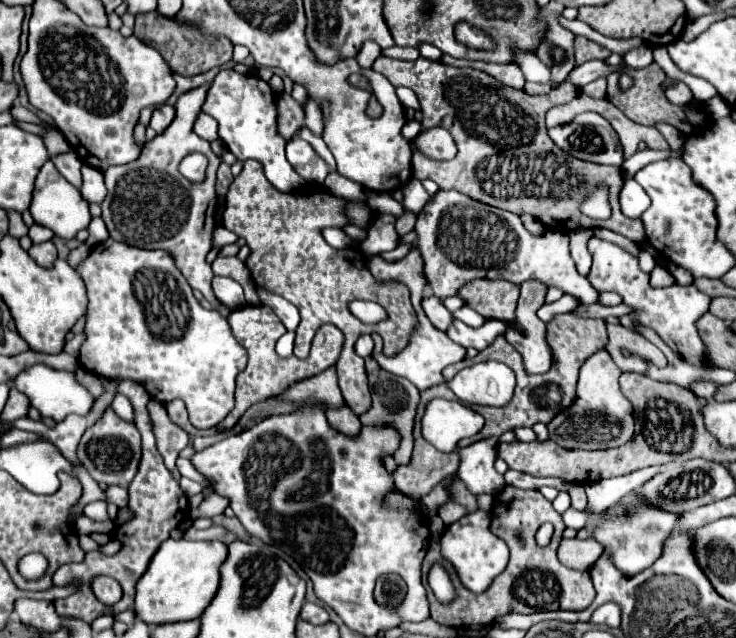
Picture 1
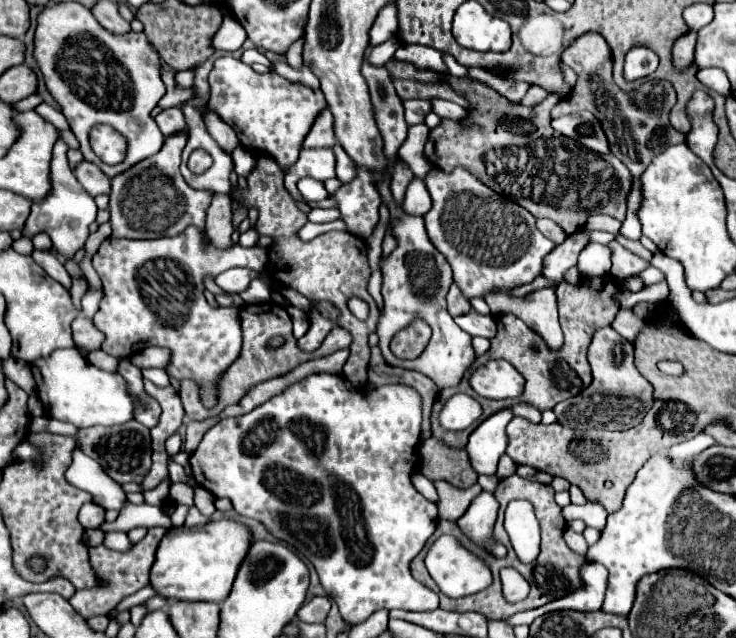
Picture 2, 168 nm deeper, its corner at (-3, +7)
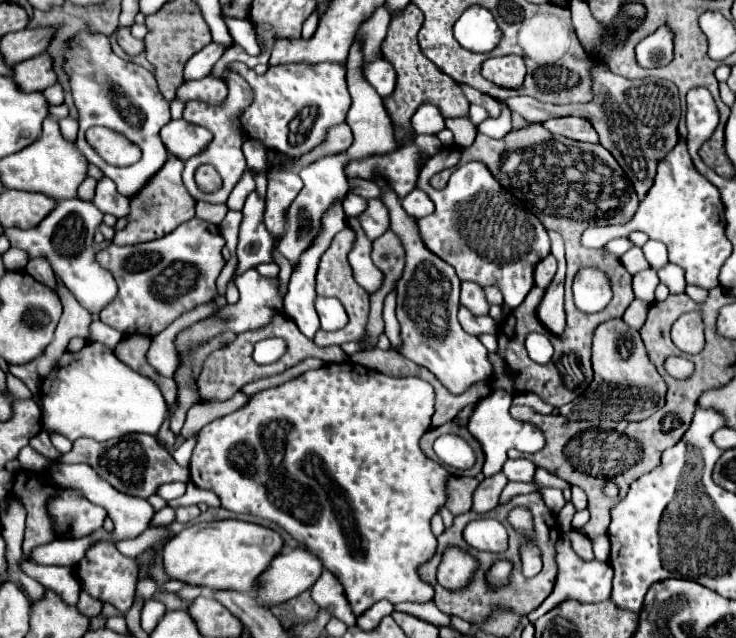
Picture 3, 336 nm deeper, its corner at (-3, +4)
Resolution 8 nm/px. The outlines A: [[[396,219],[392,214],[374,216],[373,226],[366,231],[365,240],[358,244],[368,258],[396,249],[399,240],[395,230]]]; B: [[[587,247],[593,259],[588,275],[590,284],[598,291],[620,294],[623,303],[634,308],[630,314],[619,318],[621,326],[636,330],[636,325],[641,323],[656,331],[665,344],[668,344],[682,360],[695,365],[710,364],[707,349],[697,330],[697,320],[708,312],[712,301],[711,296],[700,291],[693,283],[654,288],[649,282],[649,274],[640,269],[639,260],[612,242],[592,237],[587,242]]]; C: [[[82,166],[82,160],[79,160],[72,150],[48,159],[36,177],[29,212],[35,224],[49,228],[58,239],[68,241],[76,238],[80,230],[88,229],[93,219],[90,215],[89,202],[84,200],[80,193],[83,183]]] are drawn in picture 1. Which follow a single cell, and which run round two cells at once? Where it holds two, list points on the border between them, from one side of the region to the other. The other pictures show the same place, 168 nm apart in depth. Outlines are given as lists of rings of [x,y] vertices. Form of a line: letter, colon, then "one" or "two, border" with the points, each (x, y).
A: one
B: one
C: two, border (51, 159), (50, 161), (53, 165), (79, 189)

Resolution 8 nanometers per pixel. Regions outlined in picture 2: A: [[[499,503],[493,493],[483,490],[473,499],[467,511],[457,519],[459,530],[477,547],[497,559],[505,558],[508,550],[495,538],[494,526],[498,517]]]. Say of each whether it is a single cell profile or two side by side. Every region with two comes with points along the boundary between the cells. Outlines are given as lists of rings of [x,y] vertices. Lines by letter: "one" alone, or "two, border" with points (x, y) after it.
A: one

